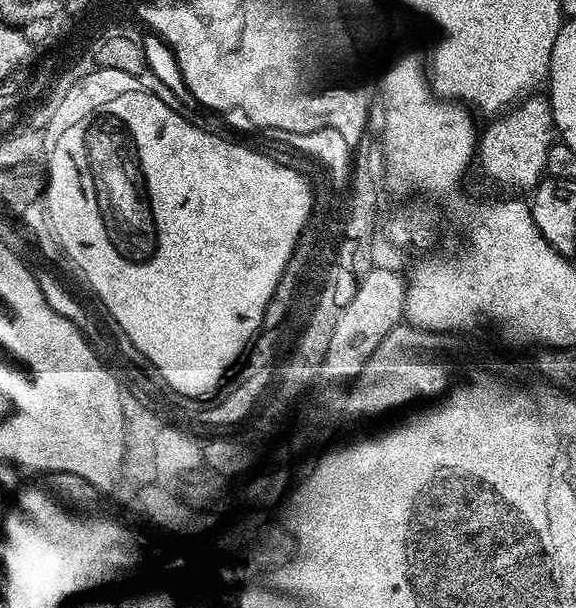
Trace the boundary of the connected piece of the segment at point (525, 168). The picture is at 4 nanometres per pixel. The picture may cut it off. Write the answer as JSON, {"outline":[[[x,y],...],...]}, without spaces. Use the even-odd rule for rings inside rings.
{"outline":[[[526,95],[505,110],[490,126],[480,133],[476,150],[476,165],[486,177],[507,185],[507,190],[532,191],[546,173],[548,151],[556,143],[554,116],[549,96]]]}

